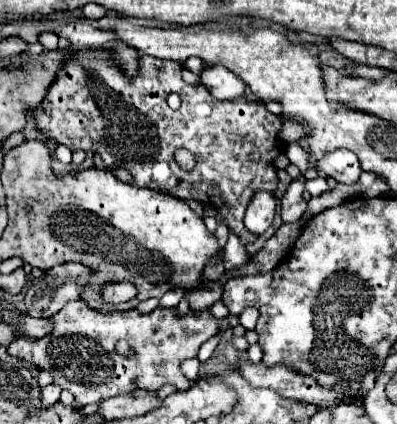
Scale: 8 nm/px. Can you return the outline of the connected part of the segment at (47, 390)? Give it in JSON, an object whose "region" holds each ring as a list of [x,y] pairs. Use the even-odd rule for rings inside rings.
{"region":[[[48,385],[48,387],[44,387],[42,389],[42,401],[46,403],[46,405],[52,405],[54,401],[58,401],[60,399],[60,393],[62,393],[62,387],[58,387],[58,385]]]}

